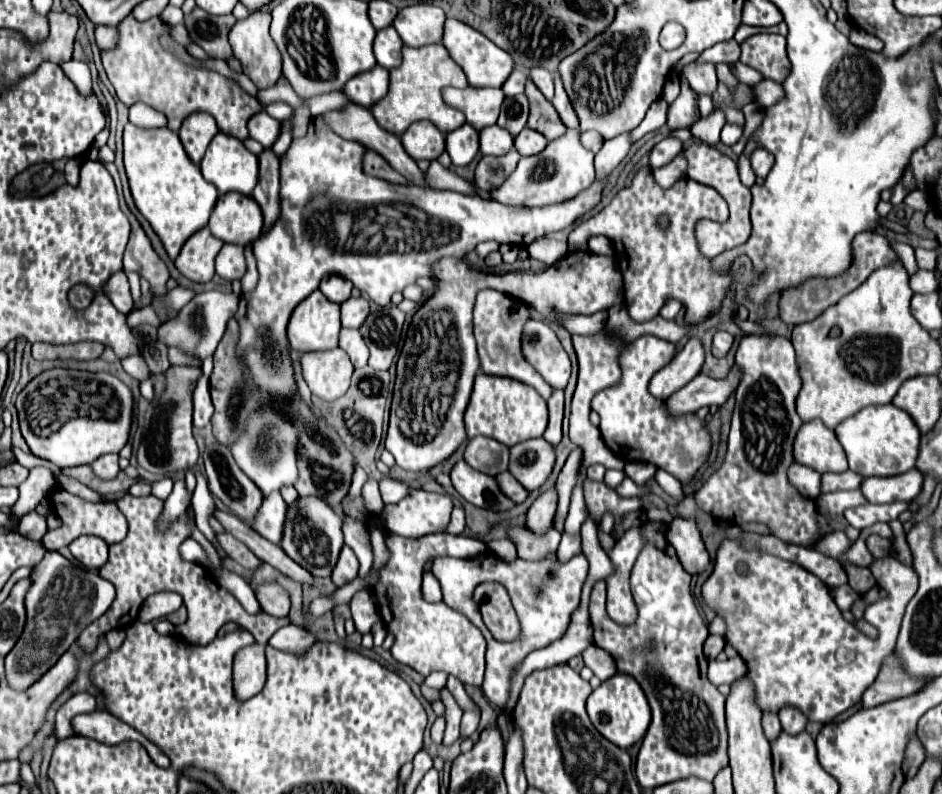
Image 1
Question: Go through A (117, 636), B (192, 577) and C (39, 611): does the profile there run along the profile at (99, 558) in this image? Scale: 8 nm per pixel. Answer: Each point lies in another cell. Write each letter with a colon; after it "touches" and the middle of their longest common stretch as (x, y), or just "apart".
A: apart
B: touches (107, 558)
C: touches (88, 568)

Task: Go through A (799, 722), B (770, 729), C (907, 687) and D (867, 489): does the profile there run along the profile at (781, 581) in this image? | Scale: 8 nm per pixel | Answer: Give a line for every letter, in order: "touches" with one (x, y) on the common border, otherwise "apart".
A: touches (796, 708)
B: touches (771, 710)
C: touches (876, 677)
D: apart

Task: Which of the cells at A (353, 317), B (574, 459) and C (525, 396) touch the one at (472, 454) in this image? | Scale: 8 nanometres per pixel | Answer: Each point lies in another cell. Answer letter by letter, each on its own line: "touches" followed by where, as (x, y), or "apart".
A: apart
B: apart
C: touches (492, 438)

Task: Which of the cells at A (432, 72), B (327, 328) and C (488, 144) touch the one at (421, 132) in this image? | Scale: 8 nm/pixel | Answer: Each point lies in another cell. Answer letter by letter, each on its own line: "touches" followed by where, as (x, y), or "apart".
A: touches (426, 120)
B: apart
C: apart

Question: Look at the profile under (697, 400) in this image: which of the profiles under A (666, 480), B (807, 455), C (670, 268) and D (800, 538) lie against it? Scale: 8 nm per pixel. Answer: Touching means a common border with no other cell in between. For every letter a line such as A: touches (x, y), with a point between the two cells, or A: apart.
A: apart
B: apart
C: apart
D: touches (740, 376)

